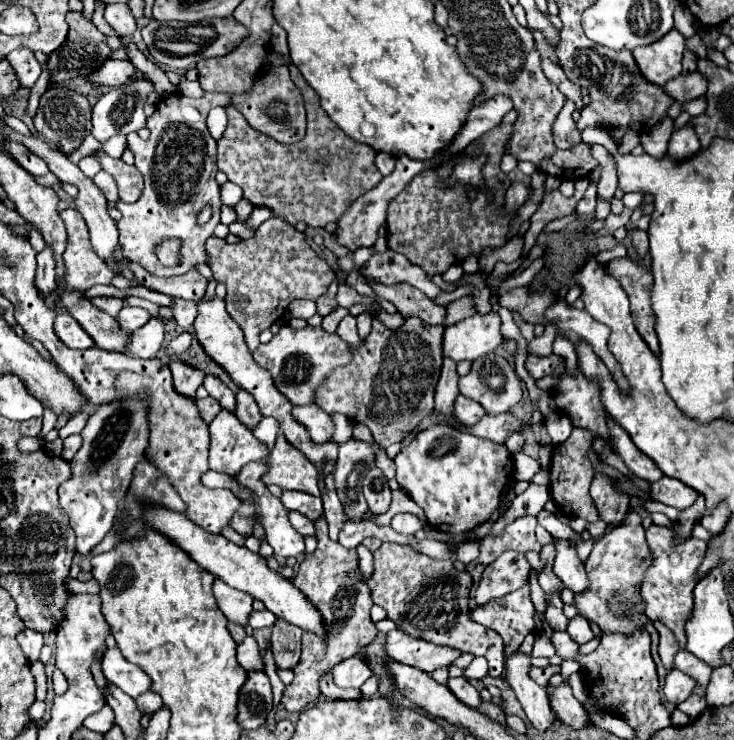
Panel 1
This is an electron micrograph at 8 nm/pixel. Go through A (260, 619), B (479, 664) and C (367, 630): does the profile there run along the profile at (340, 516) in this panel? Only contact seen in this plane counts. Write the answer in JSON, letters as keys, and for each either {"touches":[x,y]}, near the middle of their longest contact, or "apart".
{"A":"apart","B":"apart","C":{"touches":[327,522]}}

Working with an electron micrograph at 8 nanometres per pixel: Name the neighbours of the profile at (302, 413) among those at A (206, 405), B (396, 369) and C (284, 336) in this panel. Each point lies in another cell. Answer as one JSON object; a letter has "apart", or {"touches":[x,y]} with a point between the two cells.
{"A":"apart","B":{"touches":[322,409]},"C":{"touches":[304,404]}}

